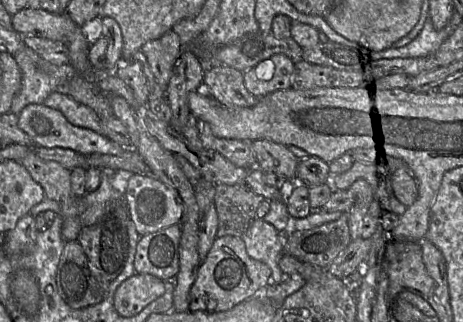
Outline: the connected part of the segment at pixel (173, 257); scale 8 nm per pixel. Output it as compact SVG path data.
M179 224L141 236L134 258L135 272L151 274L164 282L174 281L179 272L180 238Z

